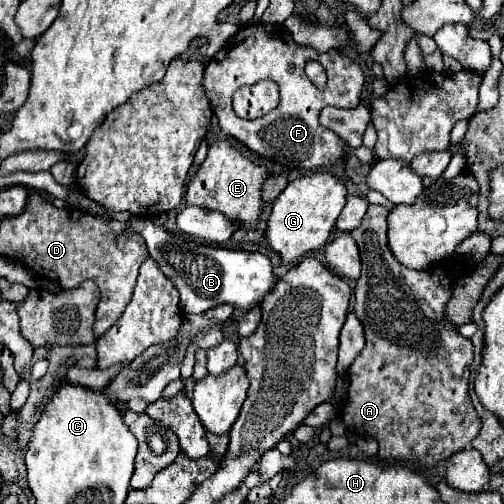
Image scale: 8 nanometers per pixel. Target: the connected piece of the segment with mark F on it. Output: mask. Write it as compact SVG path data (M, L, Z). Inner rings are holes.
M254 23L250 27L242 27L214 55L214 59L204 71L202 85L210 101L210 107L218 117L220 129L264 159L270 159L290 169L316 171L316 169L332 167L344 157L348 157L346 141L340 139L334 131L324 129L318 123L318 115L326 105L354 109L360 103L364 75L352 59L340 55L336 49L318 55L310 45L298 45L290 37L284 25ZM306 59L316 59L326 69L328 79L324 89L318 89L306 77L304 73ZM260 77L270 77L272 81L278 83L280 87L278 107L260 119L252 119L252 121L238 119L232 111L232 93L242 85L252 85L260 81Z

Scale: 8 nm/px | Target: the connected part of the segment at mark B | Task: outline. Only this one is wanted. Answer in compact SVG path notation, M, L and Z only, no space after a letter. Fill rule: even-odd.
M132 217L126 231L128 235L142 235L146 239L150 257L178 289L182 311L204 313L222 303L232 303L236 309L250 309L258 305L274 285L270 259L262 253L204 245L194 239L174 235L154 221L140 217Z

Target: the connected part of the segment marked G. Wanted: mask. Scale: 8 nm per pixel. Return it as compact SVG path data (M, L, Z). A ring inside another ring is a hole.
M330 171L304 173L278 195L266 225L266 241L280 255L284 265L298 261L302 255L324 247L334 229L340 211L346 205L346 185Z

